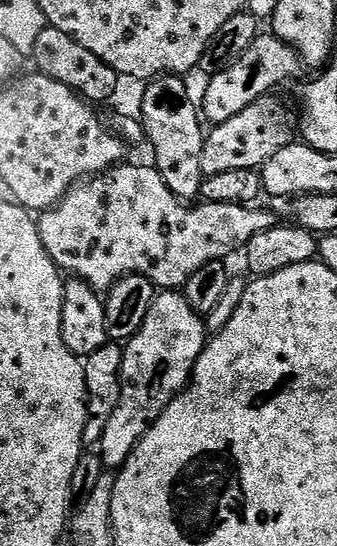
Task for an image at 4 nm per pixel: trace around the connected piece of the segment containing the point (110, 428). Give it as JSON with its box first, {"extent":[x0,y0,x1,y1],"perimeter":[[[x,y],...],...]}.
{"extent":[97,290,209,470],"perimeter":[[[163,290],[156,295],[153,306],[149,306],[149,314],[145,314],[145,322],[133,339],[126,341],[123,348],[123,369],[121,370],[121,402],[117,410],[113,410],[113,418],[105,426],[105,434],[101,434],[97,445],[97,455],[103,459],[104,469],[118,470],[127,463],[129,454],[141,442],[144,434],[157,422],[159,415],[167,409],[169,402],[179,395],[191,383],[191,372],[209,339],[204,317],[193,310],[186,296],[179,290]]]}

